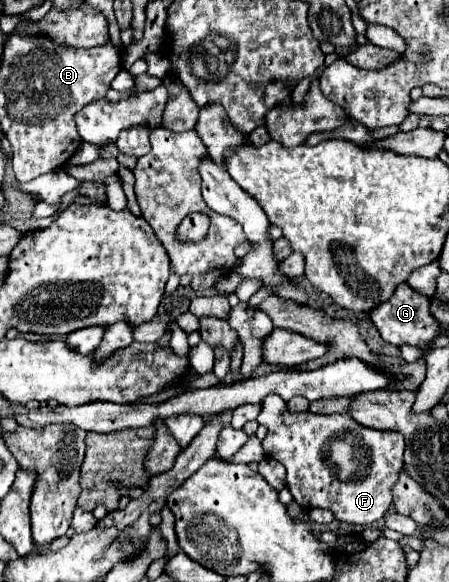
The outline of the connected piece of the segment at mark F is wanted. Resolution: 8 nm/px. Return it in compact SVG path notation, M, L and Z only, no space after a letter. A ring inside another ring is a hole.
M277 394L267 396L263 400L263 410L257 416L257 422L267 426L267 436L261 442L265 454L275 458L287 468L287 488L303 510L313 508L333 510L337 520L353 526L355 524L369 526L387 514L393 502L391 490L397 484L399 472L403 468L403 450L405 450L403 434L365 428L347 414L331 414L331 416L319 416L311 412L291 414L287 410L287 404ZM345 432L353 432L355 436L359 434L359 438L363 440L363 448L371 458L371 466L365 478L341 482L327 462L329 440L341 438Z

